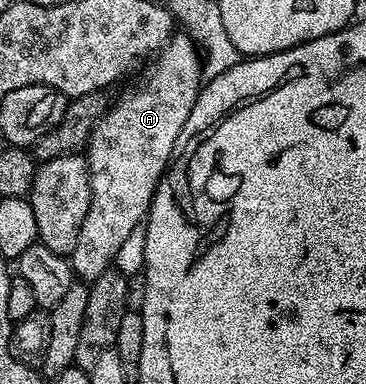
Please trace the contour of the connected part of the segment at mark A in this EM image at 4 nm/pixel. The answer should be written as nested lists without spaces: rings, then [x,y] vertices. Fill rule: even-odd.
[[[182,35],[169,37],[169,42],[148,61],[149,69],[145,77],[134,88],[127,89],[118,100],[114,99],[108,112],[93,128],[87,145],[91,202],[87,218],[83,218],[83,230],[79,230],[79,242],[75,242],[71,257],[73,275],[78,281],[92,282],[99,278],[99,274],[110,271],[123,247],[123,241],[131,235],[131,230],[142,227],[149,215],[149,204],[153,201],[157,184],[173,157],[173,148],[191,114],[191,106],[195,106],[197,96],[201,93],[202,53],[188,35]]]

